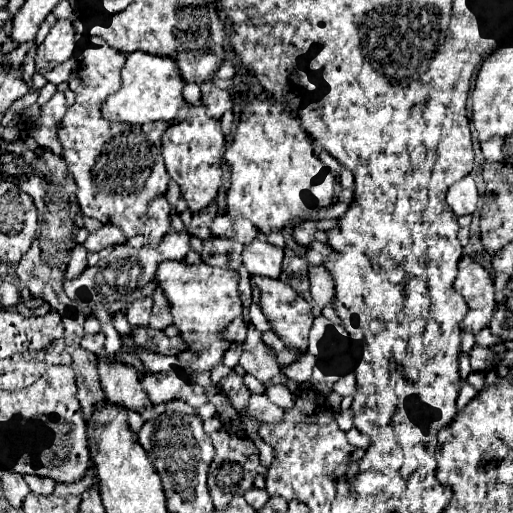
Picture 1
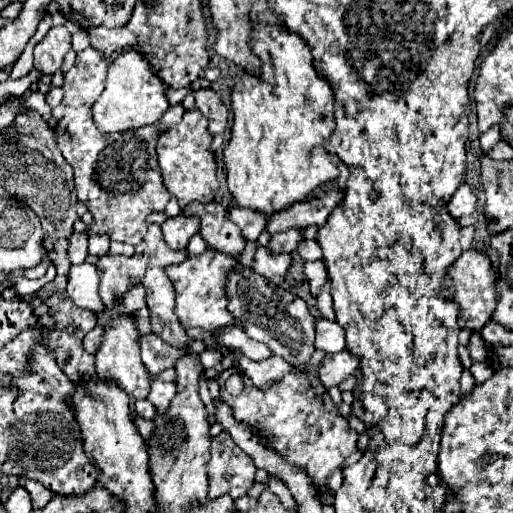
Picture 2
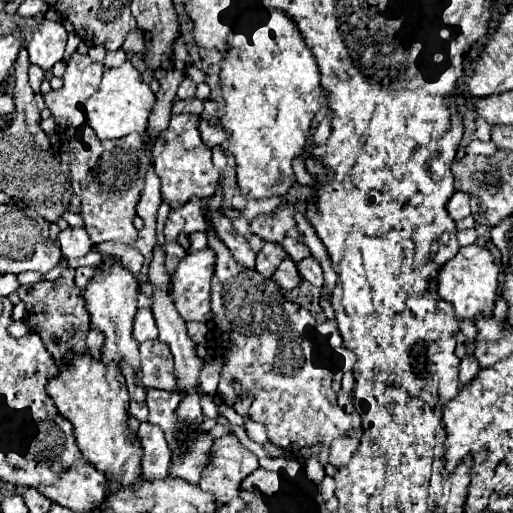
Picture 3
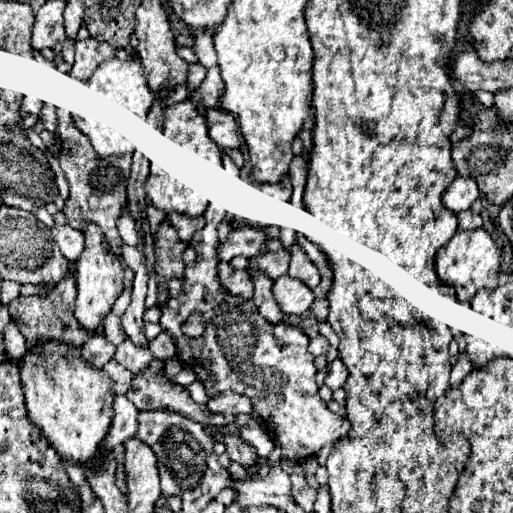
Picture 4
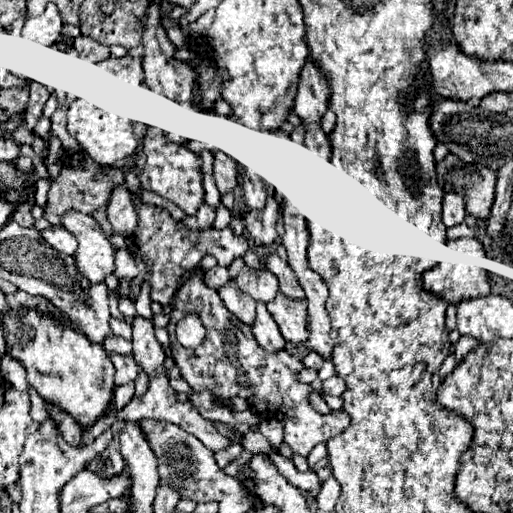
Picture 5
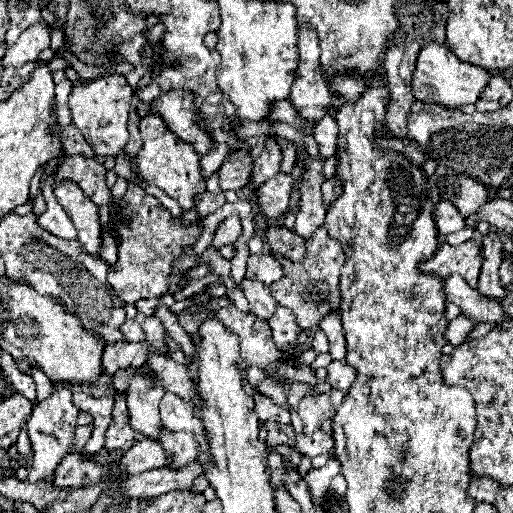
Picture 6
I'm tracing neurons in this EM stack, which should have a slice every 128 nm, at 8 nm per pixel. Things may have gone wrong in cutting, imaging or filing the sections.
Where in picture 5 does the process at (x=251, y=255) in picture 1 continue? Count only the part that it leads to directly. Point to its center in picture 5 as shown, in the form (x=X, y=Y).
(x=291, y=317)

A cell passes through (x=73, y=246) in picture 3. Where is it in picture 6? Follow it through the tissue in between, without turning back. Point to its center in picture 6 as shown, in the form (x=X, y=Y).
(x=54, y=220)

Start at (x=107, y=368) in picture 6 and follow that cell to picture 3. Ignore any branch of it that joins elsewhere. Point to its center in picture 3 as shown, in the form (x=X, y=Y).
(x=145, y=328)

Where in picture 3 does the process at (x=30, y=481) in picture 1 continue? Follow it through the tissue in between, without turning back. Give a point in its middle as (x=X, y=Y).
(x=38, y=505)

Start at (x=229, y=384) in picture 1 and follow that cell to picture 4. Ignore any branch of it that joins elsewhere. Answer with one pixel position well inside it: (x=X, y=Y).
(x=239, y=355)

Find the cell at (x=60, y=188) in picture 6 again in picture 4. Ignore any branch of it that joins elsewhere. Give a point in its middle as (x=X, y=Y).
(x=100, y=274)

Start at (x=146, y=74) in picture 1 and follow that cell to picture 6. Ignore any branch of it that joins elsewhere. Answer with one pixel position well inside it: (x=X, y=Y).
(x=99, y=110)

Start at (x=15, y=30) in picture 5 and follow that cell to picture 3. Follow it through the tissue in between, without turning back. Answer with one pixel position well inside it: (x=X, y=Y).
(x=109, y=176)

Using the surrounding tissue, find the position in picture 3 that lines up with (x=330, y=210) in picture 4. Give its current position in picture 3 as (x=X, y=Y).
(x=327, y=217)

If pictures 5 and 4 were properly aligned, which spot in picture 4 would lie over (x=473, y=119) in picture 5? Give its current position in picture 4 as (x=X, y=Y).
(x=480, y=105)

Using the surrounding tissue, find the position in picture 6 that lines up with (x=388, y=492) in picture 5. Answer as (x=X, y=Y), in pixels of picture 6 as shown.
(x=393, y=479)

